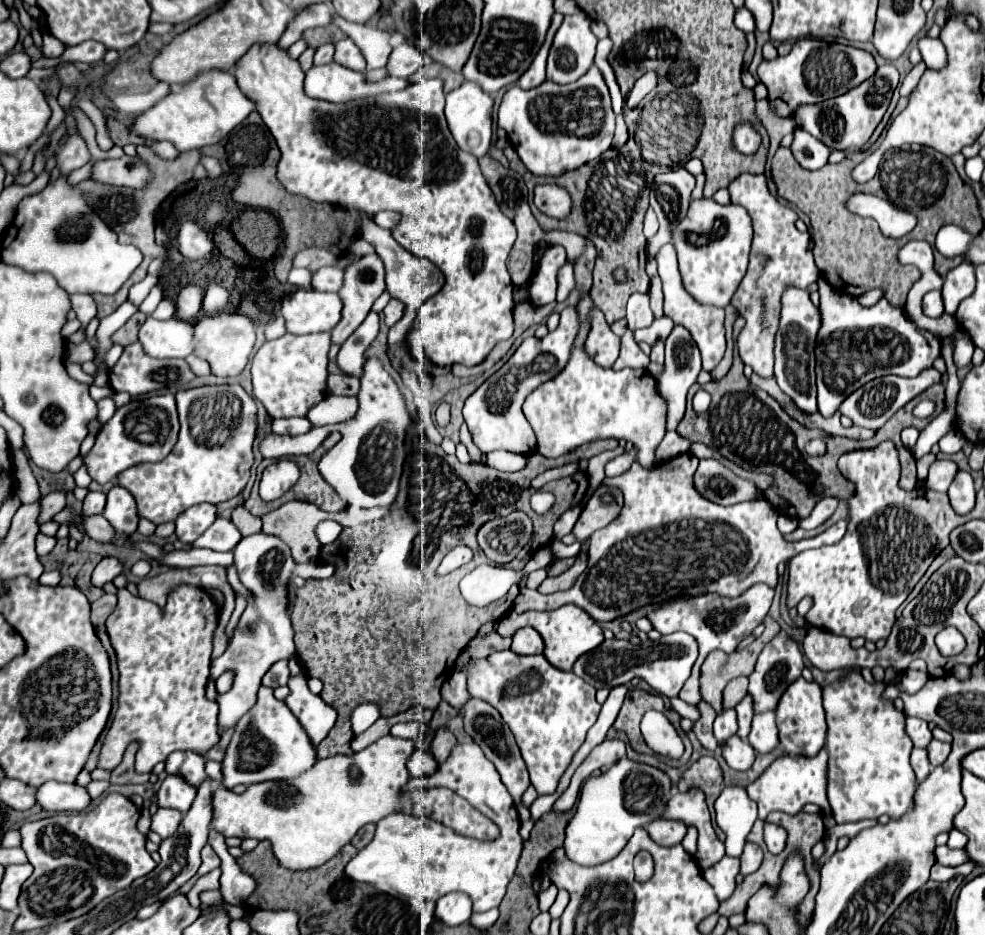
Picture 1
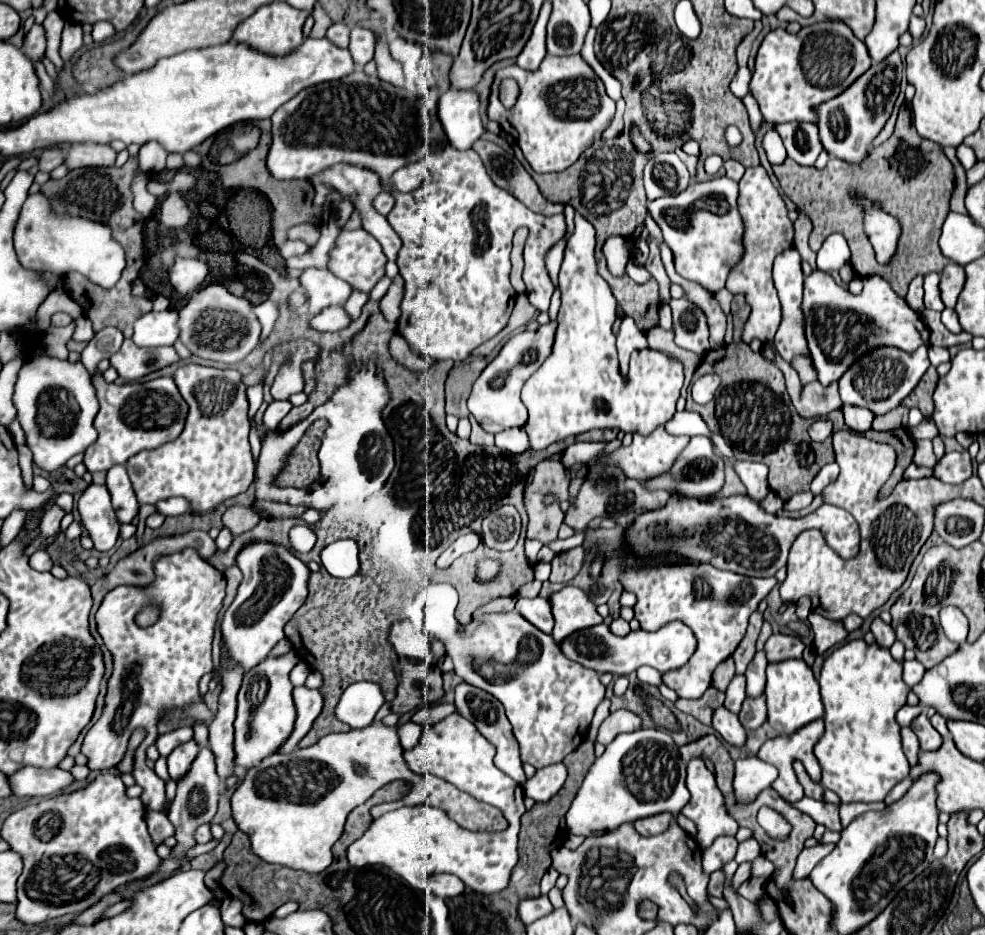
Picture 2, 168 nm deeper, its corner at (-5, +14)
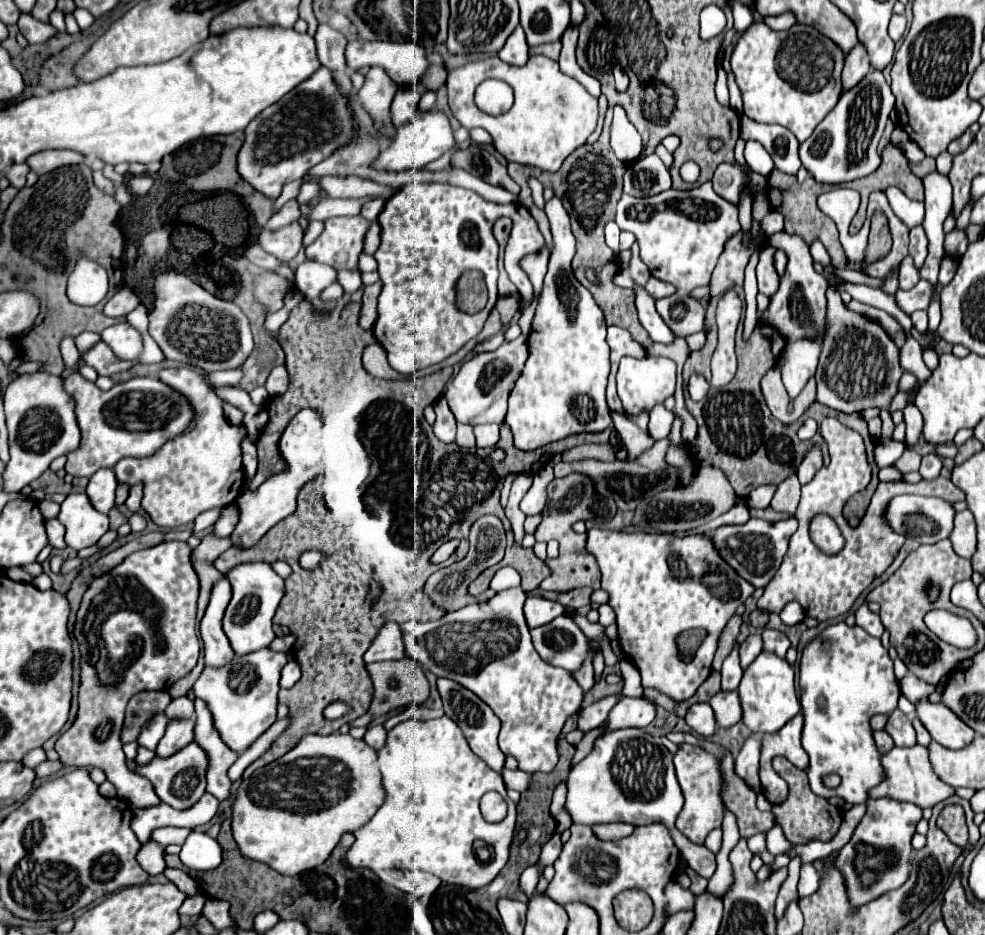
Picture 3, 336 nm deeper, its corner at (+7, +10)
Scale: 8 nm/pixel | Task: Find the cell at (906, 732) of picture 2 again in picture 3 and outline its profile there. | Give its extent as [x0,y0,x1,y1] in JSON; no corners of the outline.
[872,730,894,752]

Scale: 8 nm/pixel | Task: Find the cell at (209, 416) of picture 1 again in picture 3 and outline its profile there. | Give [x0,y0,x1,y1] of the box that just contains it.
[114,366,244,528]

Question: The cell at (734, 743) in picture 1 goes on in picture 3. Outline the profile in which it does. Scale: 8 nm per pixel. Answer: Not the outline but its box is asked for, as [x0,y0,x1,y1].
[686,704,716,736]

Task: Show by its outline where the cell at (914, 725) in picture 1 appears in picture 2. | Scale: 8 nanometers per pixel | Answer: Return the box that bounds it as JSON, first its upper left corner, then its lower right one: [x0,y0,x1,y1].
[896,704,922,726]

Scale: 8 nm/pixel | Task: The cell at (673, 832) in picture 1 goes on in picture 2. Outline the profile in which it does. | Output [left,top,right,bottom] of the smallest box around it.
[634,812,674,836]

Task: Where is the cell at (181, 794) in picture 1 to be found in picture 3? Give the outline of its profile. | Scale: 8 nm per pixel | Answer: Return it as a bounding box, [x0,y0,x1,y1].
[156,716,194,758]

